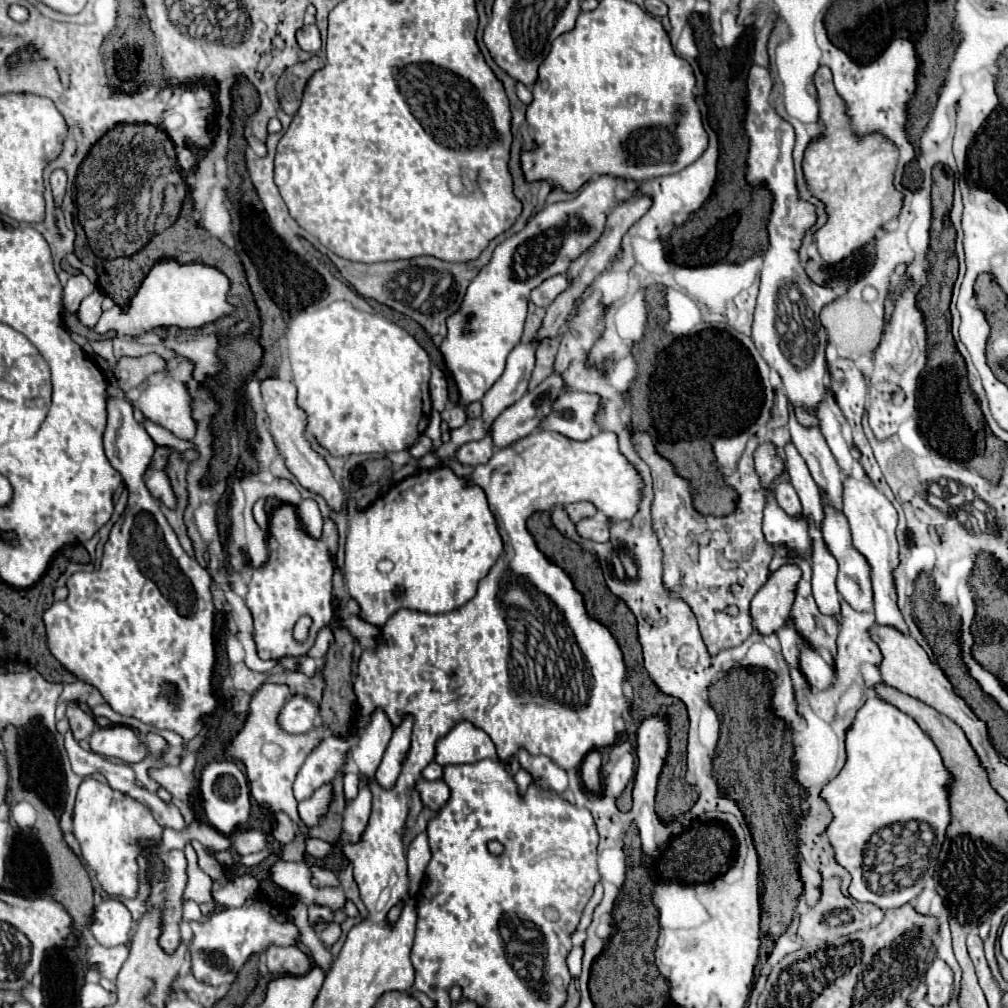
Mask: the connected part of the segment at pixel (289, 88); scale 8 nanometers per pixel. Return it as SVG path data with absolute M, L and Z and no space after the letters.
M313 56L307 62L295 64L285 70L285 74L279 78L279 84L277 84L279 102L281 102L281 108L285 114L293 116L299 110L301 96L303 96L303 90L305 90L309 78L323 66L325 66L325 62L319 56Z

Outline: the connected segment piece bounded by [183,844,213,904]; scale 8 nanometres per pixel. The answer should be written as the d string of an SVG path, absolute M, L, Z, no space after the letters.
M185 846L185 856L187 856L187 874L189 874L189 880L187 880L187 888L185 888L185 894L183 894L183 900L189 900L189 898L195 898L195 902L211 902L211 888L213 888L213 880L197 866L197 854L195 850L189 846Z

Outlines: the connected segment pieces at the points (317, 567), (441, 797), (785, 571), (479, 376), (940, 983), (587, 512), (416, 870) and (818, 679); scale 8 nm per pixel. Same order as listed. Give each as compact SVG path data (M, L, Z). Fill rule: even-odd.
M281 504L271 512L269 518L269 530L267 530L267 548L269 548L269 558L267 562L257 568L253 572L249 590L245 594L245 606L251 610L253 614L253 640L257 646L257 654L261 660L281 660L285 656L303 656L315 642L317 632L323 630L333 616L333 606L331 606L331 598L333 598L333 570L335 570L335 562L337 562L337 542L339 542L339 534L337 534L337 526L331 518L323 520L323 534L321 538L313 538L311 534L307 534L301 528L299 522L299 514L295 510L295 506L291 504ZM301 616L311 616L313 626L311 626L311 634L309 640L299 644L293 638L293 626Z
M419 778L415 782L415 790L419 792L423 806L431 808L433 812L437 812L449 800L451 793L449 786L443 780L429 782L429 780L423 780L423 778Z
M785 564L775 576L769 576L765 586L755 594L749 614L757 634L773 634L785 624L791 608L791 584L795 584L795 580L799 580L795 564Z
M601 176L583 186L573 200L545 206L521 232L503 240L493 250L491 260L471 278L459 310L447 318L447 336L439 346L445 366L459 388L459 402L441 412L449 428L463 426L467 420L465 406L481 400L503 374L507 354L521 340L531 290L547 278L563 274L587 244L599 240L607 208L619 202L615 196L617 182L617 178Z
M935 958L927 972L927 1000L933 1006L947 1006L953 990L953 973L943 960Z
M575 502L575 504L567 504L567 506L565 506L565 512L567 512L567 516L569 516L573 522L579 522L579 520L583 520L583 518L593 516L597 510L595 510L593 504Z
M417 834L407 848L407 874L409 874L409 894L415 896L425 876L425 868L431 860L431 850L427 844L427 834Z
M803 646L801 648L799 668L807 676L809 684L813 684L813 688L823 690L827 684L831 684L833 668L819 656L819 652L813 646Z

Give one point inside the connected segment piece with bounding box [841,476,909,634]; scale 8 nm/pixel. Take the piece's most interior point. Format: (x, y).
(872, 517)

